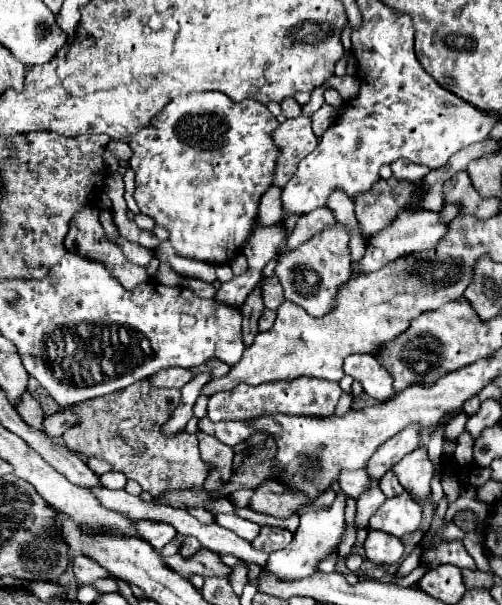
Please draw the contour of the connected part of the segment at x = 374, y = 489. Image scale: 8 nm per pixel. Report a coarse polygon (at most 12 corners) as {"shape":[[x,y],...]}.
{"shape":[[378,478],[356,500],[354,530],[368,528],[370,516],[386,500]]}

